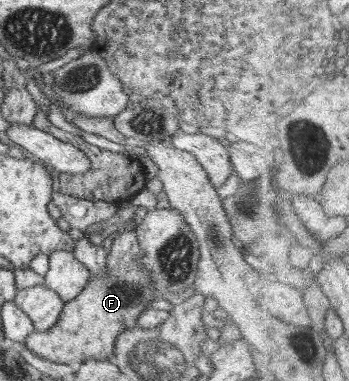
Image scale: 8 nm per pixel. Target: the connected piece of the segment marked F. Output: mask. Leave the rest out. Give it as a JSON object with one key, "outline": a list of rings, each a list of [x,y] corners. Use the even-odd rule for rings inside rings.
{"outline":[[[126,228],[123,234],[118,234],[113,240],[107,253],[108,271],[100,276],[92,276],[74,299],[65,302],[60,319],[47,332],[34,329],[28,334],[24,343],[30,351],[56,363],[69,364],[71,361],[85,363],[90,359],[94,359],[94,361],[112,360],[117,337],[124,330],[136,326],[136,320],[140,317],[141,312],[149,307],[150,301],[154,297],[159,295],[154,288],[151,273],[139,262],[139,259],[144,256],[144,251],[139,249],[140,243],[135,229]]]}

